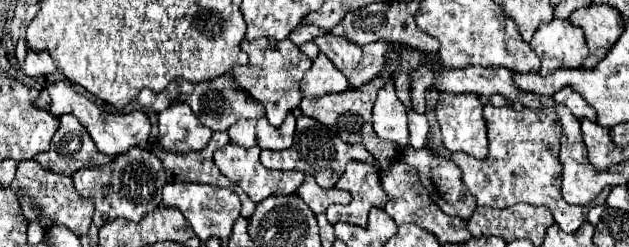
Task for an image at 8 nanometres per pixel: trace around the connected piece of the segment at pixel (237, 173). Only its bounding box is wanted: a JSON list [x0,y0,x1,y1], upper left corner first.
[214,144,304,204]

